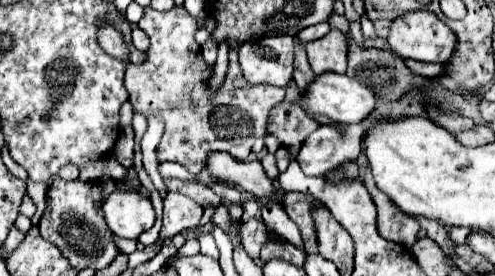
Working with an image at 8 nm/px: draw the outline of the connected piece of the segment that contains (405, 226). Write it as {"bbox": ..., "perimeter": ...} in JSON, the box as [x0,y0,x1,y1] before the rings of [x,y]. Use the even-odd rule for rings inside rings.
{"bbox":[366,167,420,249],"perimeter":[[[366,167],[366,187],[378,207],[378,231],[384,235],[388,241],[394,241],[398,245],[404,245],[406,249],[412,249],[412,245],[418,241],[418,231],[420,227],[416,225],[418,221],[408,217],[406,213],[400,213],[384,193],[380,193],[372,181],[370,169]]]}

